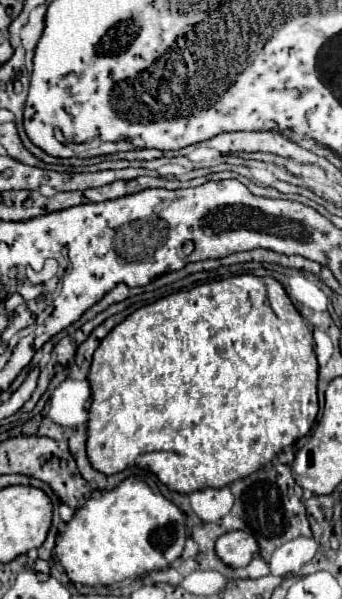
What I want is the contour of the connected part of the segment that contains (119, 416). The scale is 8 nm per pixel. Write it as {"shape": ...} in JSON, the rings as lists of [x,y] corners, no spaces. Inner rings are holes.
{"shape":[[[235,275],[229,279],[205,283],[193,287],[191,291],[175,293],[155,303],[143,305],[141,309],[133,311],[125,321],[115,325],[111,333],[101,341],[97,351],[93,353],[93,363],[89,371],[89,385],[91,385],[91,407],[89,407],[89,421],[87,421],[87,457],[103,475],[115,475],[125,467],[137,465],[149,469],[159,477],[161,483],[169,487],[169,491],[177,493],[193,493],[207,487],[227,487],[239,479],[261,469],[269,463],[283,447],[293,445],[297,439],[305,437],[317,417],[317,357],[313,351],[313,335],[311,325],[299,315],[299,311],[289,301],[283,285],[273,277],[257,277],[257,275]]]}

